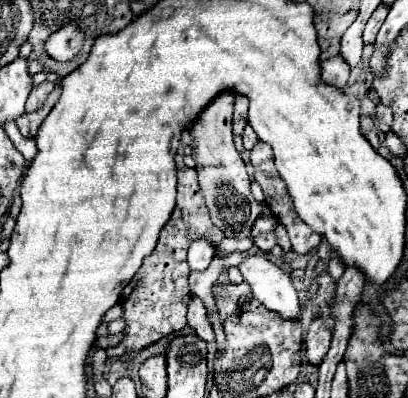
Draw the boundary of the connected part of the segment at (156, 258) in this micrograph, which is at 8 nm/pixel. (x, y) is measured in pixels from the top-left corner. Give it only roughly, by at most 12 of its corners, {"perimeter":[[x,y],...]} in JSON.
{"perimeter":[[177,166],[179,220],[121,294],[125,336],[141,350],[187,324],[187,248],[217,246],[193,168]]}

